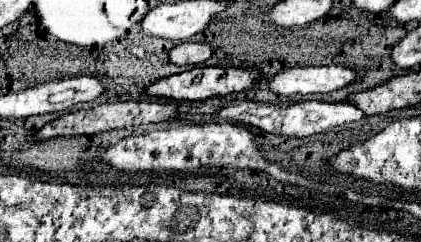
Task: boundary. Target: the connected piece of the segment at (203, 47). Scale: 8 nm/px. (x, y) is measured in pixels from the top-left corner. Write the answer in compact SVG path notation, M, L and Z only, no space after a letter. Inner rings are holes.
M187 41L187 43L181 43L177 45L175 49L171 49L169 57L171 57L171 63L173 65L179 65L179 67L185 67L185 65L201 65L205 63L207 59L211 59L213 55L213 49L209 43L193 43L193 41Z

